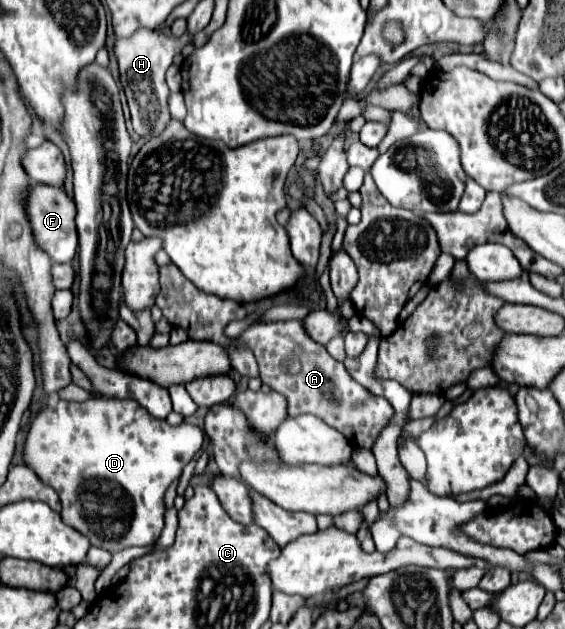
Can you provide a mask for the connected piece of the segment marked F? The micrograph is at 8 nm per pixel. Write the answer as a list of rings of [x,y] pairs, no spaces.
[[[34,183],[34,187],[28,189],[28,195],[24,199],[24,211],[30,221],[36,245],[44,253],[48,253],[54,263],[70,263],[78,249],[78,235],[74,225],[74,201],[66,195],[66,189]]]

